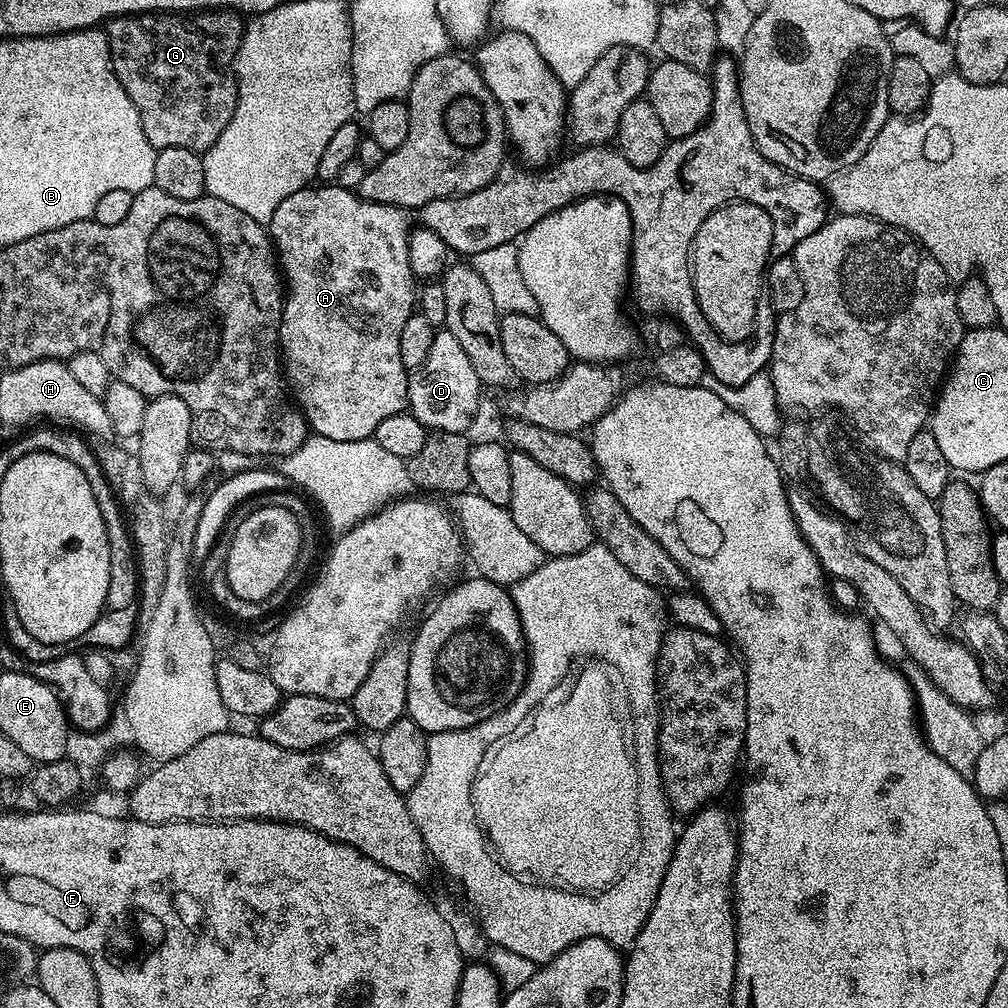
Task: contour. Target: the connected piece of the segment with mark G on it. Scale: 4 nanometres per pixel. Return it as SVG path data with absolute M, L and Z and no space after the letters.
M201 10L191 14L141 14L115 16L107 21L106 31L112 69L122 82L122 90L130 94L130 102L142 118L142 130L157 150L182 146L201 154L208 151L226 130L236 105L236 55L244 37L246 20L231 10Z

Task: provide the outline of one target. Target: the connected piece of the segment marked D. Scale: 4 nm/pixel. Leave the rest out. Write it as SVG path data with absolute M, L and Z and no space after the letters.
M440 330L430 342L430 354L426 354L426 362L411 369L407 411L432 432L467 433L480 408L480 391L482 385L478 374L474 374L474 366L470 358L466 358L458 338L454 338L454 334L447 330Z

